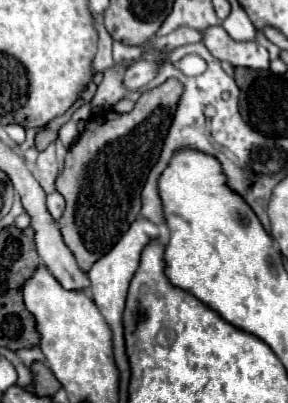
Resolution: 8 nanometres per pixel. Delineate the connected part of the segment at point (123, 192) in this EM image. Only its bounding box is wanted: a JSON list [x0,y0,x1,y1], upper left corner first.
[56,80,184,272]

